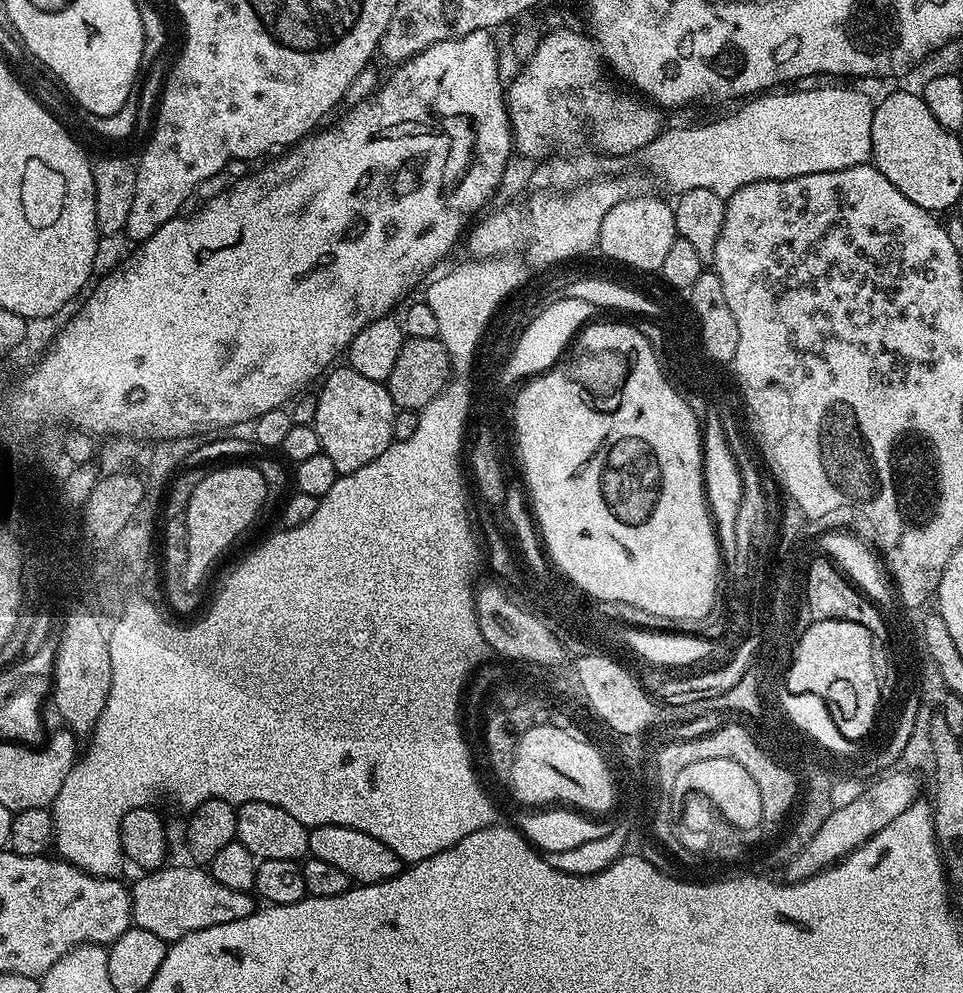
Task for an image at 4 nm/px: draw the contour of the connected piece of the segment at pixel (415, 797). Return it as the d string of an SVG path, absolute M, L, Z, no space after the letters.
M460 374L449 380L448 385L440 391L440 395L431 400L431 408L419 409L418 430L414 430L411 438L395 441L389 448L382 450L382 454L378 454L378 458L374 458L374 462L366 462L366 466L362 466L362 470L354 470L345 476L337 475L334 486L330 486L330 490L326 490L326 494L317 499L314 514L310 514L310 518L306 518L306 522L302 522L302 526L294 526L293 528L281 527L279 529L280 532L274 533L269 540L262 541L225 578L224 585L221 586L220 593L217 594L216 601L212 604L212 609L205 614L204 620L190 625L189 628L179 628L178 625L171 624L162 613L156 612L155 606L147 598L130 602L127 615L122 616L123 621L116 628L115 635L108 639L112 681L109 684L110 692L106 698L102 714L98 718L98 722L92 727L90 733L92 745L85 752L83 749L82 758L77 759L76 763L72 765L66 782L62 782L62 790L58 790L56 801L50 805L54 852L59 859L67 860L75 868L80 868L92 876L102 876L105 878L119 877L121 875L119 873L120 864L122 865L122 853L120 851L120 823L122 818L126 814L130 814L130 810L149 807L153 803L152 796L169 796L170 799L177 800L185 810L197 808L199 804L207 800L225 800L225 802L233 806L254 802L255 800L258 802L270 802L270 806L282 806L282 810L286 810L286 814L291 814L292 817L298 818L298 822L305 824L309 830L318 826L326 826L327 824L337 824L338 826L346 826L354 830L362 830L362 834L370 834L370 838L378 838L378 842L382 842L382 846L390 846L390 850L394 850L394 854L398 854L400 861L408 866L422 862L442 850L452 848L458 842L462 842L462 838L466 838L466 834L474 834L478 830L489 827L496 820L492 814L492 809L488 805L488 800L481 795L479 788L475 787L475 780L464 780L466 764L462 764L458 760L458 756L454 760L454 744L458 742L455 718L456 695L457 689L460 688L462 674L458 674L458 666L454 666L450 662L450 658L444 656L444 648L481 648L485 644L482 638L482 630L478 626L478 618L476 617L476 598L474 595L474 583L472 584L472 579L476 576L475 540L477 539L464 526L464 498L461 495L460 476L457 476L456 464L457 444L460 442L460 424L464 419L465 408L467 407L468 391L466 391L465 379Z

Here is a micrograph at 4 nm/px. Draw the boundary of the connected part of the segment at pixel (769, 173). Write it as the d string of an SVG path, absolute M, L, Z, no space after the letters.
M817 86L814 90L805 92L776 90L741 103L737 112L732 112L721 120L712 120L697 128L669 127L643 149L642 157L664 179L665 186L673 188L673 193L714 190L714 194L727 198L750 182L785 180L802 174L822 174L869 163L872 158L873 107L874 100L856 88Z

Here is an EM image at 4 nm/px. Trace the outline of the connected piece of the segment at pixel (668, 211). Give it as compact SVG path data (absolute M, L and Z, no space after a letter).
M633 194L627 200L618 202L606 218L602 218L604 248L613 254L614 262L626 262L640 266L644 272L655 273L662 266L670 246L678 239L673 205L656 196Z

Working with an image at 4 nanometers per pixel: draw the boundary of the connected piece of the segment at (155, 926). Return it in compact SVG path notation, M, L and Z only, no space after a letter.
M165 866L148 870L136 885L131 885L135 927L150 930L150 934L158 934L158 938L166 942L175 942L194 930L222 926L222 922L238 922L238 918L246 918L256 911L258 904L252 892L230 890L230 886L222 886L222 882L213 878L211 871L200 866L191 867Z

